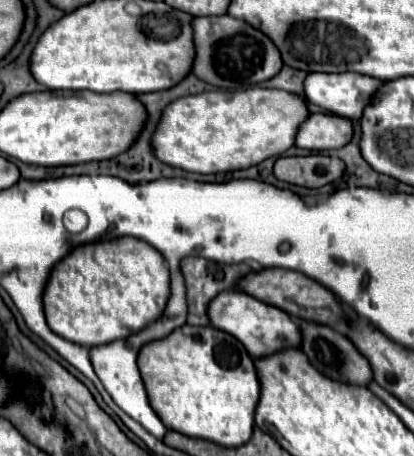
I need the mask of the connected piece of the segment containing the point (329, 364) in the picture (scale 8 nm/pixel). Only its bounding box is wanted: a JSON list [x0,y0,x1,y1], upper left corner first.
[299,321,373,387]

